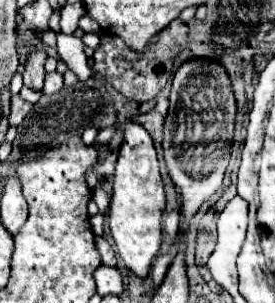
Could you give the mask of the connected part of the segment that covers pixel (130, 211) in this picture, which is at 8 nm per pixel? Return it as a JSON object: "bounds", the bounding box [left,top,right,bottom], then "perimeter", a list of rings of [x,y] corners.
{"bounds":[109,123,165,279],"perimeter":[[[125,123],[125,141],[119,151],[113,203],[109,207],[109,227],[125,267],[145,279],[151,263],[161,249],[161,217],[165,211],[165,189],[159,173],[159,161],[149,133],[139,123]]]}

